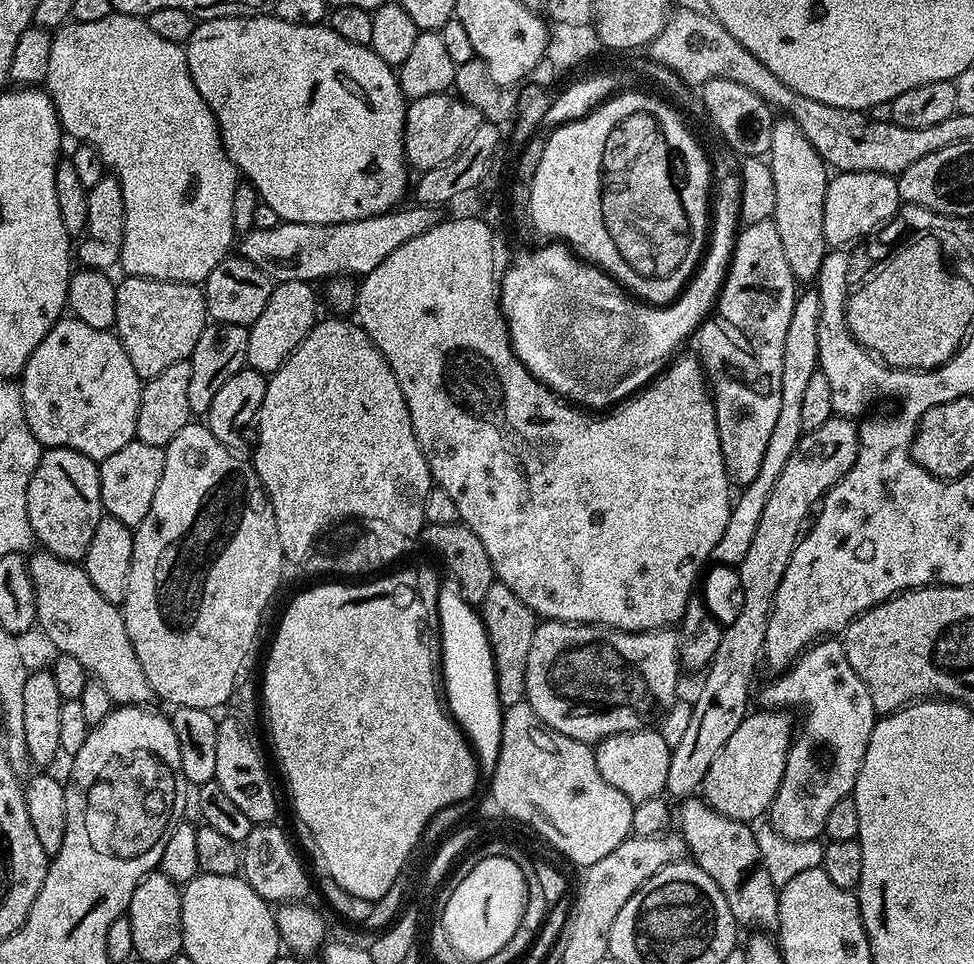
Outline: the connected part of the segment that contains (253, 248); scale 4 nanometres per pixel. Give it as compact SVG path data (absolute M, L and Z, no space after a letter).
M411 206L412 208L397 207L395 210L385 211L382 216L371 216L370 218L362 218L354 222L342 222L341 224L290 224L282 222L273 228L257 228L253 227L252 231L245 232L239 237L238 252L244 259L254 262L254 266L258 266L258 270L262 270L262 274L266 274L274 282L283 282L285 280L306 280L309 282L327 281L329 278L363 278L368 275L370 270L374 270L383 260L390 258L390 254L394 254L394 250L398 250L398 246L402 246L406 242L410 242L410 238L418 238L418 234L426 234L426 230L430 230L438 222L437 209L432 206Z

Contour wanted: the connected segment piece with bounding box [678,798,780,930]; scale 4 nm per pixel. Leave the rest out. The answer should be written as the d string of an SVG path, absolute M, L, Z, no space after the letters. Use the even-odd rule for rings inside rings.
M688 798L681 804L678 831L694 863L718 882L737 925L752 928L748 930L775 929L780 923L780 897L758 850L753 825L718 814L703 798Z

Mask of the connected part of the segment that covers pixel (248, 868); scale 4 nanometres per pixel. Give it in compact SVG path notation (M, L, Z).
M273 822L253 826L242 845L242 879L263 900L276 906L303 901L308 892L308 872L299 854L292 849L287 834L278 825Z

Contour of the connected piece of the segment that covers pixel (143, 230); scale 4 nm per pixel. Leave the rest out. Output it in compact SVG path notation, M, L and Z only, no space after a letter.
M113 11L112 15L98 22L68 22L55 29L50 46L50 67L46 70L44 84L48 97L56 107L61 129L67 135L69 132L74 138L73 141L83 142L98 150L105 165L111 169L122 186L122 202L126 206L126 230L122 238L119 267L124 268L123 275L141 276L147 280L173 280L183 284L203 285L210 270L214 270L214 266L218 266L218 262L222 262L234 248L234 237L237 235L234 226L234 190L238 183L238 169L226 154L220 137L220 127L210 106L206 106L202 94L198 94L198 86L194 86L185 45L166 42L166 38L161 38L158 34L154 34L154 30L150 30L147 19L126 16L123 12Z

